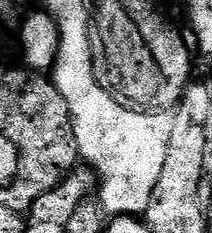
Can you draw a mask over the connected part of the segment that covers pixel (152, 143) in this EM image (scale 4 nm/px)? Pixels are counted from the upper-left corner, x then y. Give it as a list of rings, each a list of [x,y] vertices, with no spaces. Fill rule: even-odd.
[[[58,17],[56,24],[60,40],[52,66],[52,85],[68,103],[79,158],[94,170],[100,182],[97,200],[101,208],[114,217],[145,214],[152,189],[160,171],[164,171],[164,155],[168,155],[168,135],[172,131],[171,114],[166,111],[136,113],[120,107],[120,103],[96,83],[87,26],[74,17]]]

